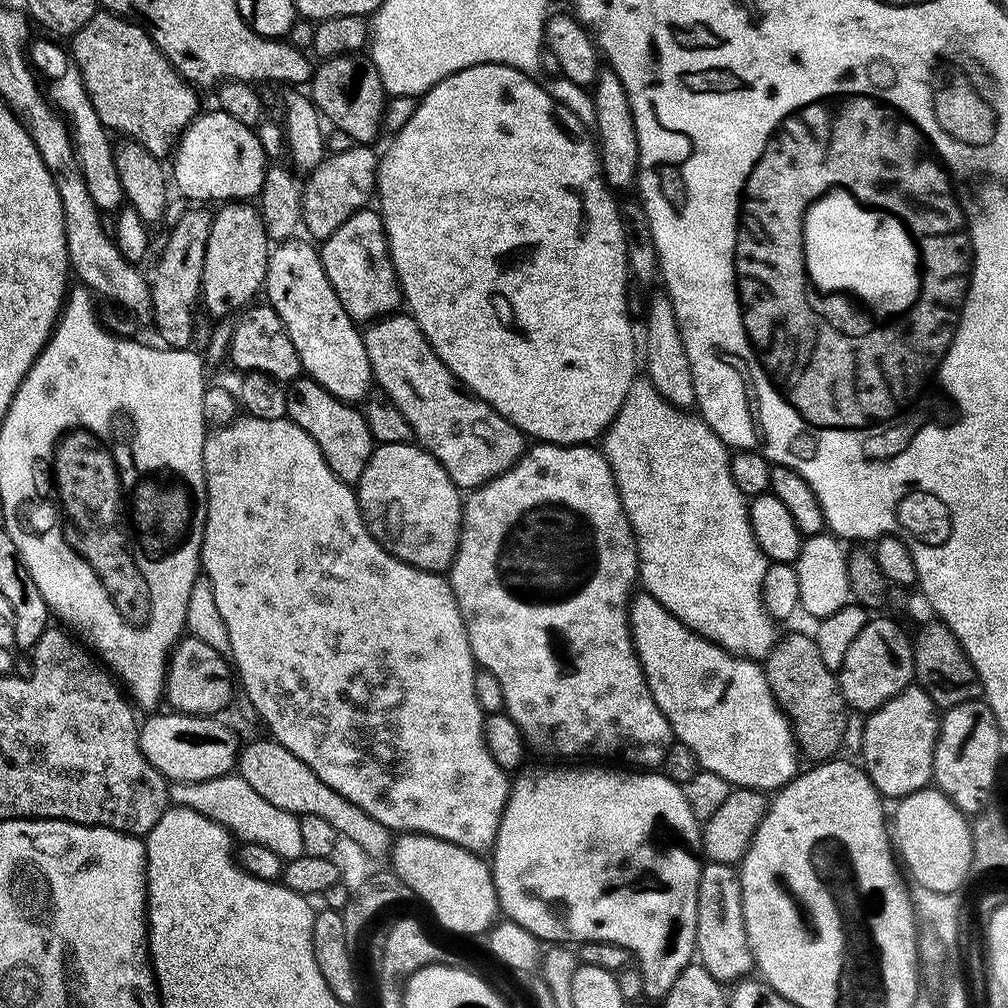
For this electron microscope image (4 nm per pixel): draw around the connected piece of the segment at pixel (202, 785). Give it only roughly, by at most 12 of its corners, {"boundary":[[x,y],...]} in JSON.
{"boundary":[[239,774],[173,783],[192,808],[233,837],[305,855],[300,817],[270,806]]}

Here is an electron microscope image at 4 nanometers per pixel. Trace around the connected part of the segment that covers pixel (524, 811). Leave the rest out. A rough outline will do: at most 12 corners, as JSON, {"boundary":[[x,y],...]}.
{"boundary":[[536,768],[490,849],[540,942],[696,956],[702,824],[656,770]]}

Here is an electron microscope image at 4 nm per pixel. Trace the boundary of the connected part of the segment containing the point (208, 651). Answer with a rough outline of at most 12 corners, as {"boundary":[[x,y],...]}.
{"boundary":[[191,634],[177,640],[164,682],[169,709],[215,717],[233,669]]}

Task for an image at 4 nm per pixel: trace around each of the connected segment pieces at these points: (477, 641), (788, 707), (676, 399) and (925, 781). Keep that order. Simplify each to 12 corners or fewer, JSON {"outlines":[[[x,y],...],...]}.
{"outlines":[[[603,451],[463,501],[472,657],[540,756],[660,766]],[[813,635],[777,639],[765,676],[799,751],[843,747],[848,707]],[[672,299],[646,304],[647,379],[688,410],[696,391]],[[909,686],[867,713],[862,767],[881,797],[933,783],[938,709]]]}

